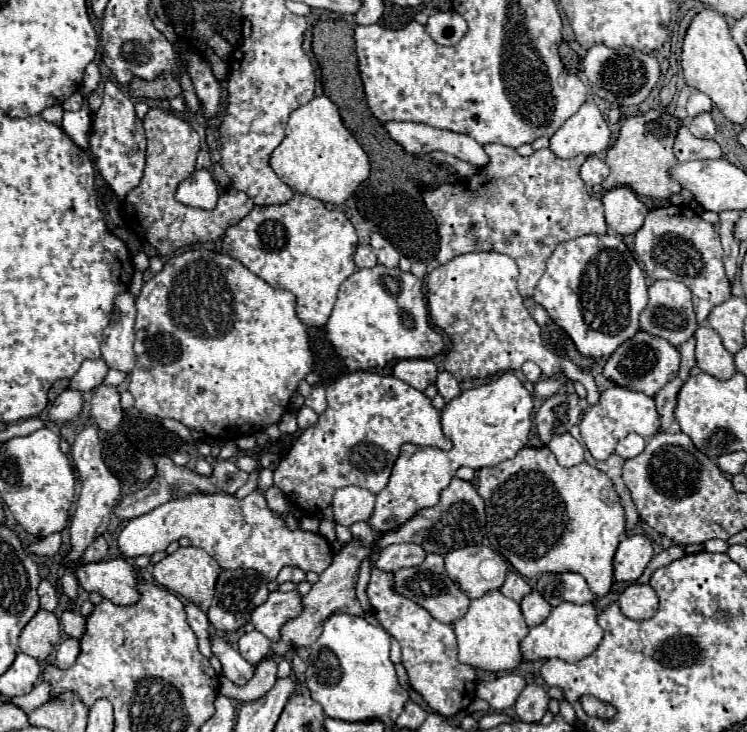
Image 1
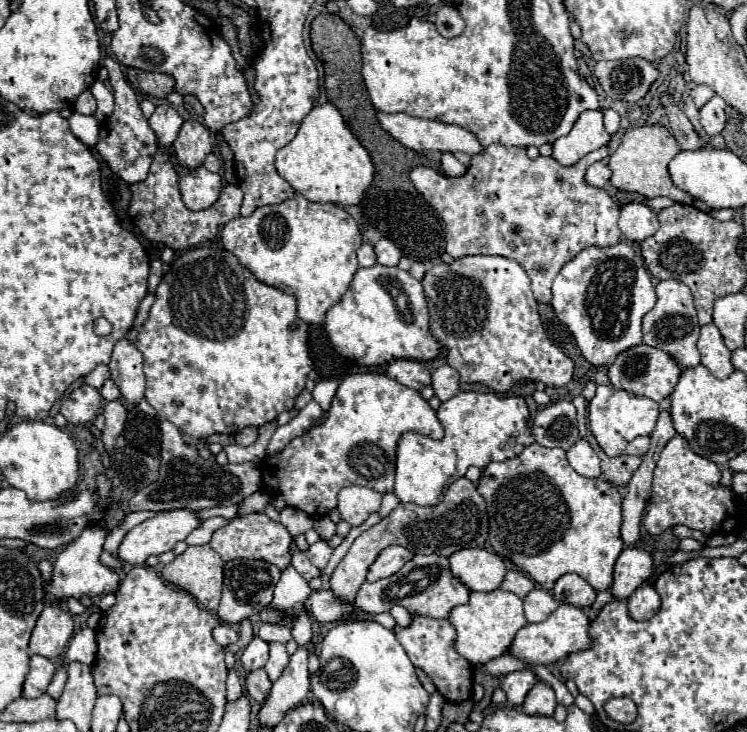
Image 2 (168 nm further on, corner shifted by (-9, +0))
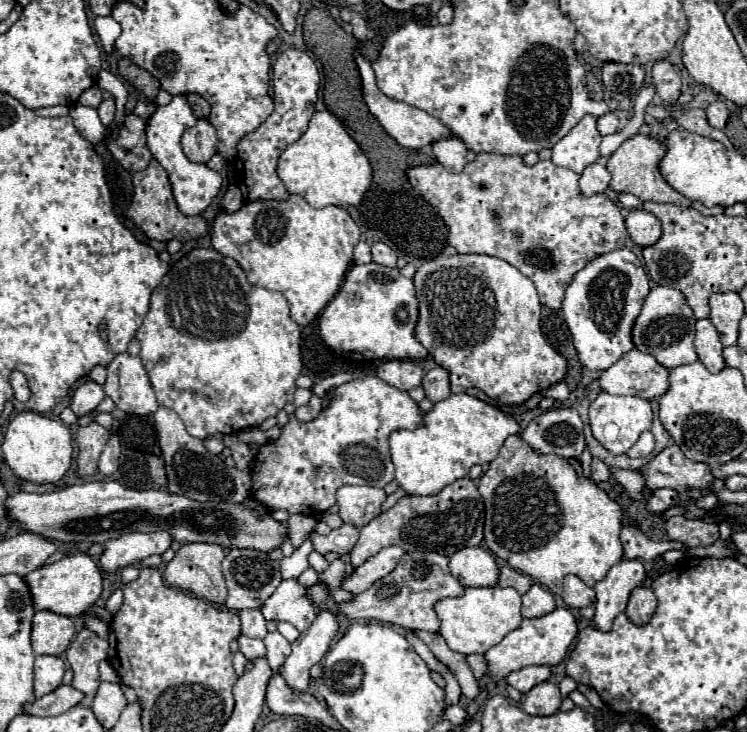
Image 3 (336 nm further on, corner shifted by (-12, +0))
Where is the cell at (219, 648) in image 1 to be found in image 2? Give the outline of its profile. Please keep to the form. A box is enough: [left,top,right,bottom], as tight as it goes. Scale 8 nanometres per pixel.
[245,670,271,704]

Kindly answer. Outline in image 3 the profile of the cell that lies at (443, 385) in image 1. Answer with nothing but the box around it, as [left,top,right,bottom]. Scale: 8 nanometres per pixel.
[422,366,452,402]

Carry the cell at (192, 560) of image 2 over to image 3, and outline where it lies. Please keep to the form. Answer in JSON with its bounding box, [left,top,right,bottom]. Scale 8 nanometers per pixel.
[164,544,226,606]

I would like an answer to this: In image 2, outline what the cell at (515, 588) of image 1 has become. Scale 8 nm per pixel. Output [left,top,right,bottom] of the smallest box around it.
[499,570,535,598]

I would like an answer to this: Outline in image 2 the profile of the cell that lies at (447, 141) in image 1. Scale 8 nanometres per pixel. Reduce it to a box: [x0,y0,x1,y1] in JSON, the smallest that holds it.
[377,112,483,154]

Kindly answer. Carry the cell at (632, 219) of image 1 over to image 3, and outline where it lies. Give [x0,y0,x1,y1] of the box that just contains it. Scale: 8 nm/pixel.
[626,210,662,248]

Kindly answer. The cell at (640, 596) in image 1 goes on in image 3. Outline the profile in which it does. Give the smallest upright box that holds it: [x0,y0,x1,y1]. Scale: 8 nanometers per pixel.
[626,586,658,624]

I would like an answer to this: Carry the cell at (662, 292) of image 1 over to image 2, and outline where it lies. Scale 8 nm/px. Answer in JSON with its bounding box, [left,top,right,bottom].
[643,280,701,368]

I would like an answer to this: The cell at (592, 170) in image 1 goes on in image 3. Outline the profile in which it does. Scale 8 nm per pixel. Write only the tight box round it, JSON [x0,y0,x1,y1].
[580,162,610,196]

